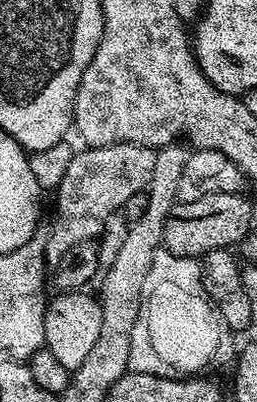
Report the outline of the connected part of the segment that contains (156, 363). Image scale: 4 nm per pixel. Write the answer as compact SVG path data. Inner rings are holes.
M157 250L150 264L150 273L142 288L142 300L138 320L134 324L134 336L130 340L129 371L137 374L153 374L163 378L191 378L199 375L212 362L212 357L224 342L226 327L211 300L204 291L202 266L197 259L174 256L169 250Z

